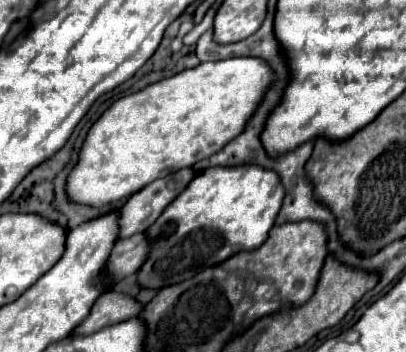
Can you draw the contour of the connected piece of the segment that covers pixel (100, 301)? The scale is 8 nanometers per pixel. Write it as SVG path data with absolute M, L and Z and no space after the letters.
M105 292L97 298L95 306L91 308L91 314L71 332L71 336L89 336L105 326L129 320L139 316L143 306L135 302L135 298L117 294L117 292Z

